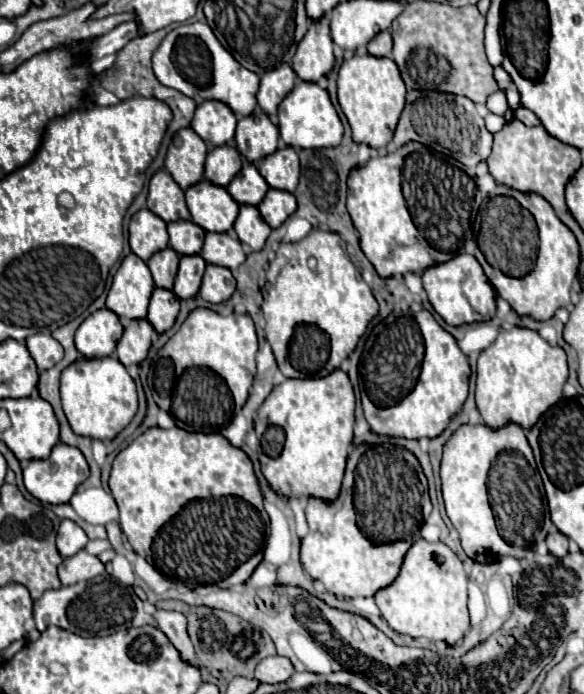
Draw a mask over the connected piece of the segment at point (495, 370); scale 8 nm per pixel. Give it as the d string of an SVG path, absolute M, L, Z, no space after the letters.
M512 327L510 331L500 329L498 337L490 347L486 347L478 357L478 377L476 377L476 405L482 413L484 423L488 427L502 427L508 421L522 425L524 429L532 427L540 415L562 397L562 387L566 381L566 353L562 347L552 347L546 339L540 337L538 331L526 327Z

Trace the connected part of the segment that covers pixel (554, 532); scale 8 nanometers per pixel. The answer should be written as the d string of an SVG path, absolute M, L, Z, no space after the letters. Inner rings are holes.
M550 527L548 531L548 537L546 537L546 545L550 549L552 555L556 555L558 559L564 557L568 553L568 539L556 529L556 527Z

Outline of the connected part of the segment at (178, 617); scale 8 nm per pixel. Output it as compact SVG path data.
M156 609L154 619L158 629L164 631L164 635L170 639L170 643L182 653L182 657L190 663L194 663L194 647L190 643L190 637L186 633L186 617L178 611L166 611Z

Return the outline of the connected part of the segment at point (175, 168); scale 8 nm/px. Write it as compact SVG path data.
M184 127L172 137L164 169L176 179L182 189L188 189L202 179L206 155L208 145L204 139L192 127Z

